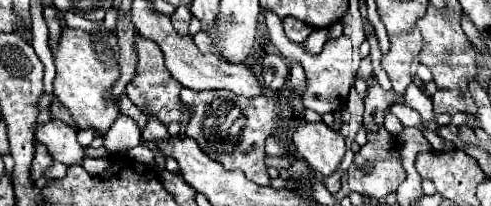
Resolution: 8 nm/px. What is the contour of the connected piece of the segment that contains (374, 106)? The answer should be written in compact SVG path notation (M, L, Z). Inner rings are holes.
M375 82L369 88L369 94L365 98L365 116L363 116L363 124L369 130L377 130L377 126L383 124L383 116L385 112L393 106L393 104L403 104L404 96L397 95L393 90L383 90L379 86L379 82Z

